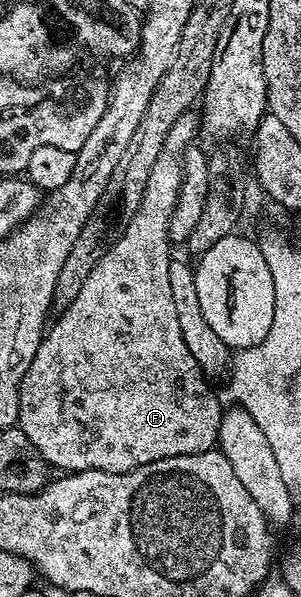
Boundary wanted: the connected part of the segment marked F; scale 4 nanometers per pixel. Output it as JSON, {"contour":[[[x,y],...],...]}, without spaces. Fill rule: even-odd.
{"contour":[[[187,112],[178,116],[173,127],[166,135],[163,152],[150,168],[149,180],[143,189],[135,214],[127,219],[127,224],[123,227],[122,233],[116,241],[105,249],[104,255],[94,265],[93,271],[82,281],[82,288],[78,291],[78,296],[66,309],[59,311],[56,323],[54,321],[47,327],[44,338],[41,340],[41,347],[38,348],[37,355],[34,356],[33,363],[24,375],[20,384],[20,417],[18,429],[26,436],[29,447],[35,450],[49,467],[60,469],[60,472],[75,472],[81,470],[101,470],[110,473],[126,473],[136,466],[141,466],[154,460],[166,460],[170,456],[186,456],[187,454],[197,454],[213,449],[217,445],[220,435],[220,415],[222,405],[216,399],[214,391],[208,387],[209,379],[205,377],[203,371],[190,350],[186,348],[186,343],[182,338],[181,325],[178,324],[177,309],[174,308],[174,299],[170,292],[170,276],[168,275],[168,264],[170,254],[170,223],[172,213],[178,200],[178,192],[182,184],[182,162],[179,157],[169,154],[170,150],[180,150],[184,152],[193,145],[196,138],[196,130],[201,129],[199,117],[195,113]]]}

